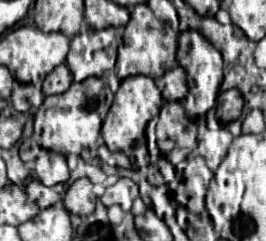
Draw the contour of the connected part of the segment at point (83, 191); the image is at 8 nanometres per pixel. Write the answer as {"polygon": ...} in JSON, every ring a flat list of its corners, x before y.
{"polygon":[[89,178,75,180,63,198,63,206,67,212,77,214,77,216,89,216,95,210,97,196,93,194,93,184]]}

